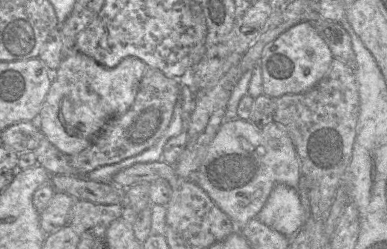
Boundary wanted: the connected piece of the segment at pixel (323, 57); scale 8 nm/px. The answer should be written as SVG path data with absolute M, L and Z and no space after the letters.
M300 22L267 44L260 59L264 94L277 99L285 94L300 94L315 87L329 71L333 56L311 22Z

